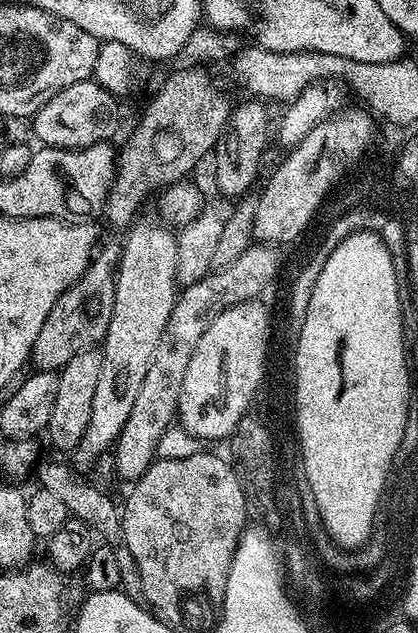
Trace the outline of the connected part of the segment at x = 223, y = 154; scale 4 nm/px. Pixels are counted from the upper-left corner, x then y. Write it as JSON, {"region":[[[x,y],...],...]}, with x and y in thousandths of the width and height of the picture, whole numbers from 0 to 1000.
{"region":[[[610,153],[584,155],[584,163],[565,161],[553,182],[514,224],[514,295],[533,308],[581,311],[603,300],[600,292],[629,258],[629,242],[639,235],[639,169],[636,161]]]}

